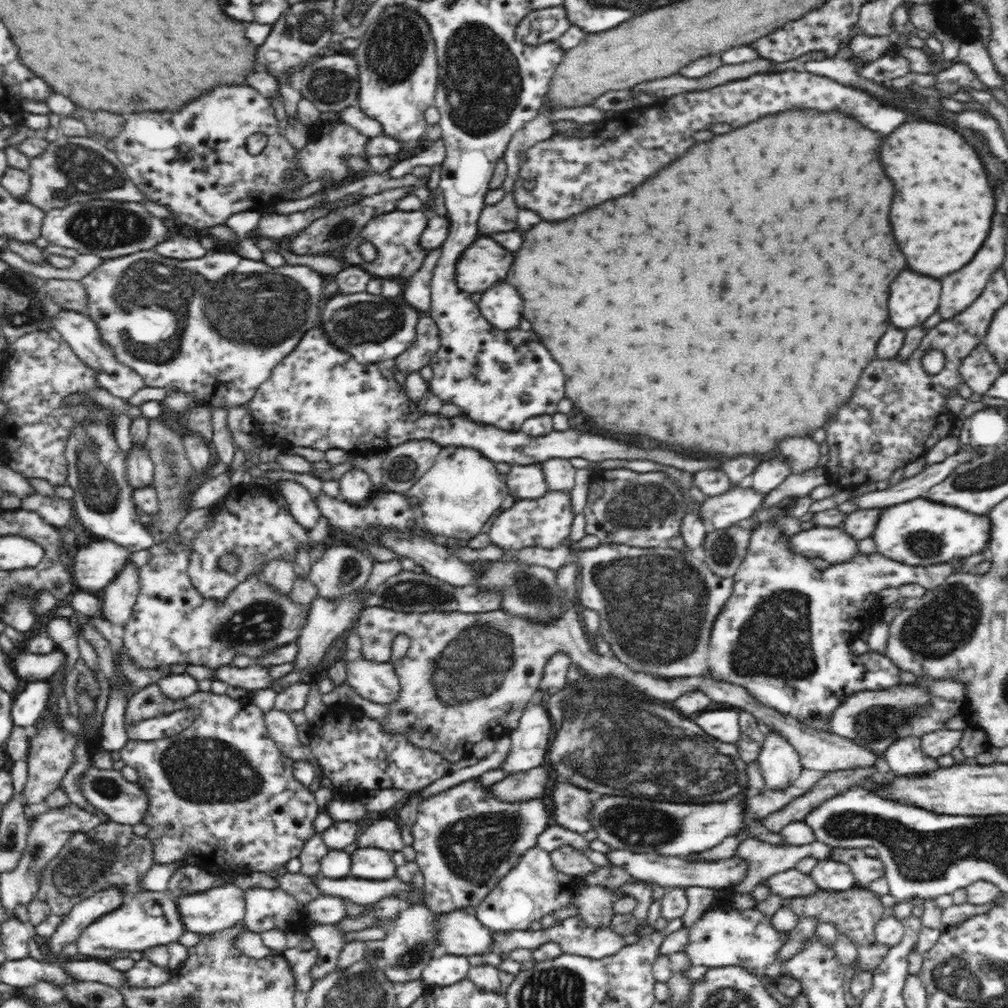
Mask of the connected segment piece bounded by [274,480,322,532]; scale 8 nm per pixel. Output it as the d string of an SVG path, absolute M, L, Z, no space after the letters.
M292 480L274 481L278 487L278 494L285 498L288 513L296 519L296 522L309 532L318 527L322 520L318 505L312 501L310 492L298 482Z

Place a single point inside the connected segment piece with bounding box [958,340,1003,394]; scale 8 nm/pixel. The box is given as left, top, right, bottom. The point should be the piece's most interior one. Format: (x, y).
(979, 369)

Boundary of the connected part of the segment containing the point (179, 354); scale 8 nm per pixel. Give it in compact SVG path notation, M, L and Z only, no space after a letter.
M153 249L133 252L126 256L107 259L82 278L80 283L82 283L82 286L86 289L86 295L88 295L88 312L85 315L98 325L102 334L102 341L112 345L119 361L142 376L146 386L185 391L196 399L198 405L204 405L212 412L216 407L229 409L246 404L254 396L255 390L269 378L271 370L279 362L282 362L288 354L294 352L294 347L298 344L301 336L310 327L319 324L318 314L323 309L320 308L320 294L323 294L324 289L324 276L322 274L314 272L308 266L270 268L264 262L250 260L250 258L246 260L246 258L240 258L238 254L230 254L230 252L205 254L196 258L196 260L172 260L172 258L158 254Z

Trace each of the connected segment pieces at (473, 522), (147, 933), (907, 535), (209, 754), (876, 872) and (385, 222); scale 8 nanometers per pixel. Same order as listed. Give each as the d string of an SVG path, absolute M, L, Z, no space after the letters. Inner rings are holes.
M448 445L441 448L434 466L429 468L410 490L407 490L406 497L414 508L415 524L424 532L429 531L433 536L442 534L447 538L469 541L482 532L482 526L490 520L494 512L500 510L500 504L508 494L506 475L498 472L493 460L474 447Z
M144 890L136 896L132 896L130 900L124 901L116 910L97 918L92 924L83 928L83 934L77 938L75 945L78 952L88 959L110 961L117 952L122 950L143 951L146 948L152 948L152 946L179 942L179 938L184 931L186 931L185 926L180 918L174 896L168 890L162 892Z
M922 497L888 505L880 511L871 533L876 552L886 559L918 566L946 564L954 556L968 558L988 549L991 524L987 514L975 515L961 508Z
M150 684L146 686L146 688L137 690L136 694L134 694L134 698L127 703L125 724L132 724L134 720L141 720L141 718L145 716L157 717L158 715L171 713L186 707L198 708L200 709L200 714L198 714L198 718L194 720L188 728L182 729L182 732L158 740L128 739L125 747L119 751L124 764L136 769L139 775L137 783L146 791L146 795L148 795L148 810L146 810L146 816L142 818L142 823L148 824L151 827L149 838L152 840L153 844L153 863L171 863L172 861L178 861L180 866L199 866L216 876L221 876L228 872L245 874L258 871L266 873L270 870L278 870L291 858L298 857L303 844L316 836L313 820L316 818L316 815L321 812L321 808L313 792L310 791L305 784L301 784L293 775L292 764L294 764L295 760L284 754L269 737L266 731L265 713L262 712L262 709L258 706L252 706L252 704L250 704L248 708L242 708L242 706L240 706L240 700L232 700L230 696L215 694L211 691L198 691L194 692L192 696L188 696L188 698L184 698L184 700L173 700L165 696L157 684Z
M832 847L832 854L830 854L829 858L848 863L848 866L852 869L852 873L854 873L858 887L866 888L872 880L885 876L881 859L866 855L863 849Z
M394 209L392 212L383 213L382 216L372 218L360 234L346 246L342 248L339 257L345 262L366 269L371 276L402 279L404 284L422 266L428 250L419 248L419 238L428 223L430 216L425 212L414 211L404 212L401 209ZM367 240L376 249L376 258L371 261L363 261L362 255L358 253L358 246Z

